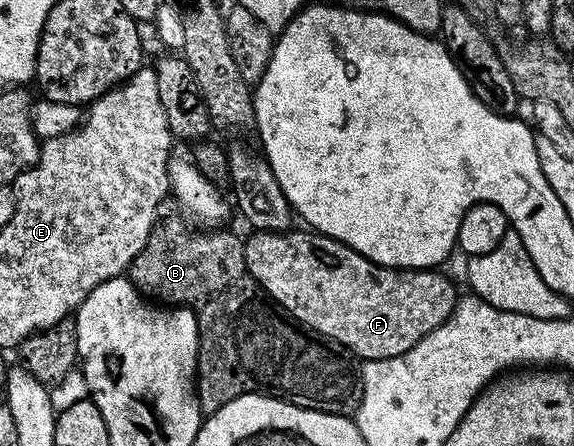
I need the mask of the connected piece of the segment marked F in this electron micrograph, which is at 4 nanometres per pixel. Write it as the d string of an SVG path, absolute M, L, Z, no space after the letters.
M260 231L250 232L244 238L245 258L247 259L247 271L259 283L259 287L263 287L263 291L267 291L267 295L271 295L271 299L275 299L275 303L279 303L291 314L295 319L299 319L299 323L303 323L307 327L311 327L319 335L327 335L331 339L335 339L335 343L339 343L345 349L353 354L354 358L360 359L362 362L369 360L391 359L393 356L403 355L407 351L411 351L413 347L429 332L435 331L437 327L444 323L453 313L459 300L459 292L441 274L436 268L431 269L388 269L386 265L376 265L371 259L367 259L361 253L356 253L351 246L345 245L341 241L337 241L333 237L324 237L316 231L304 231L305 233L293 233L294 231L286 231L283 233L262 233Z

